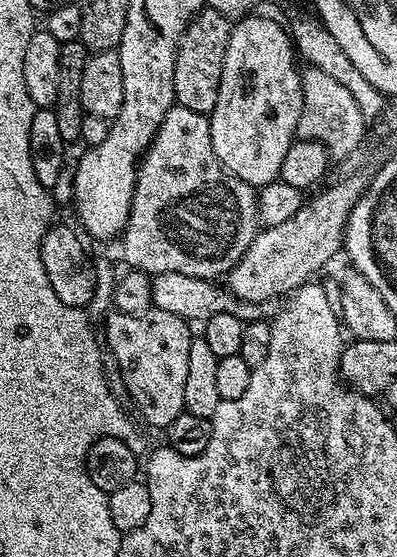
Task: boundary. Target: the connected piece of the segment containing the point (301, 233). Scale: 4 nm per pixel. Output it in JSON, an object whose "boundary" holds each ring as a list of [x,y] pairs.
{"boundary":[[[353,175],[325,188],[310,202],[304,202],[298,213],[280,225],[264,228],[253,238],[247,251],[229,271],[227,287],[237,299],[245,303],[266,303],[276,300],[277,295],[287,295],[297,290],[305,282],[312,280],[317,271],[321,270],[343,247],[345,225],[349,220],[350,211],[358,203],[359,197],[368,187],[368,178]]]}

